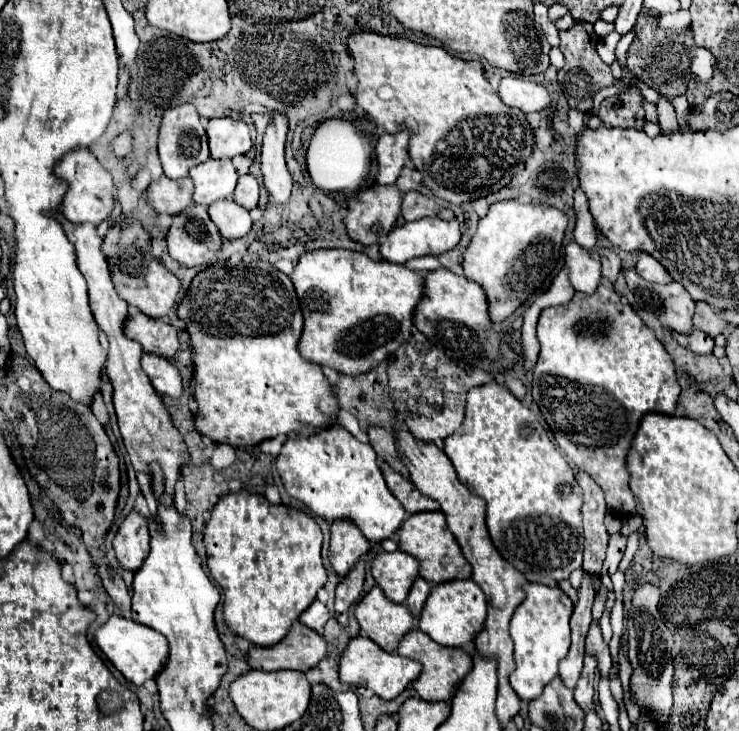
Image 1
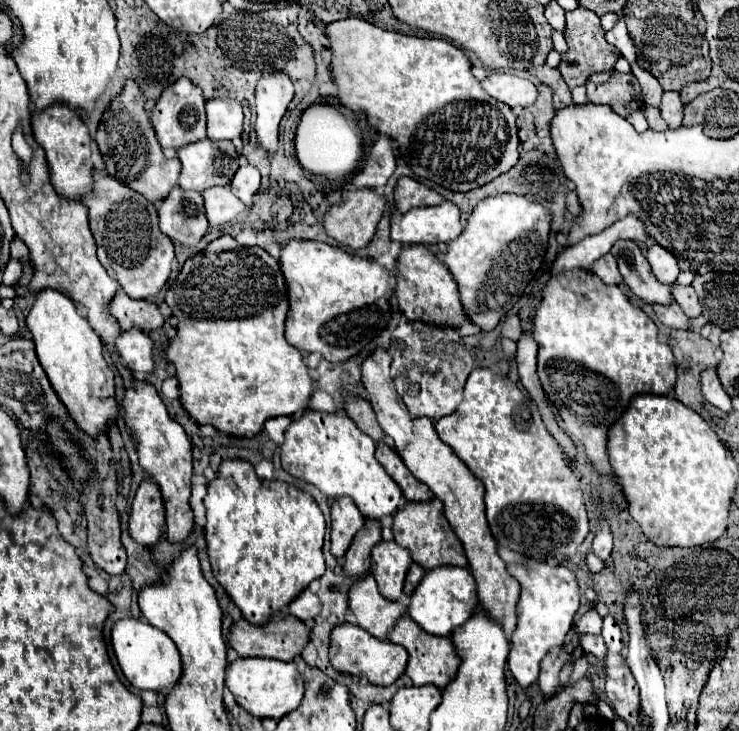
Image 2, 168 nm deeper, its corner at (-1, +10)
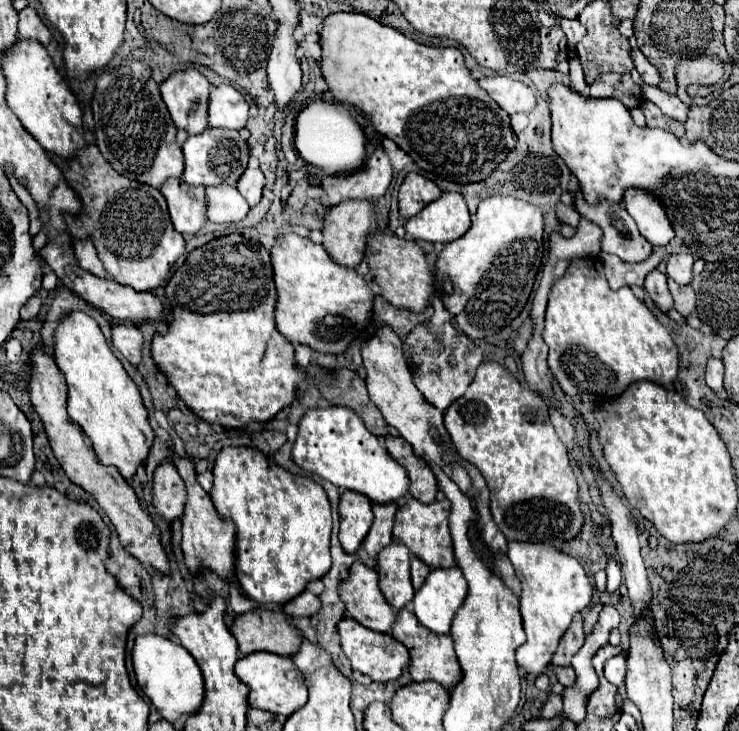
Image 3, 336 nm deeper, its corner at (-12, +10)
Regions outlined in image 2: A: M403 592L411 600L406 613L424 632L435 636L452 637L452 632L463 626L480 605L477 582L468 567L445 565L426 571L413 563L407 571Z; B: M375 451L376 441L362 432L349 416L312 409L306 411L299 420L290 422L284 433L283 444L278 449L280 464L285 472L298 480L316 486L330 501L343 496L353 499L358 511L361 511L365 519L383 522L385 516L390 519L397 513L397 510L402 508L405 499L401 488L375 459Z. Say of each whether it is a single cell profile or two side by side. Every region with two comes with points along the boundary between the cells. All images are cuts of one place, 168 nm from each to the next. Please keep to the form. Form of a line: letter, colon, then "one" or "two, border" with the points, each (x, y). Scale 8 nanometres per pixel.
A: two, border (426, 571), (418, 584), (410, 596)
B: one

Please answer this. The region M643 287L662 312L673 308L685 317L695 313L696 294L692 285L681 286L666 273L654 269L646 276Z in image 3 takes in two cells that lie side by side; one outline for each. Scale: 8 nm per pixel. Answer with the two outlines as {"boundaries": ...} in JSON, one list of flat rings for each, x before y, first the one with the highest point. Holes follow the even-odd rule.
{"boundaries":[[[657,269,651,270,643,282,643,287,662,312,666,313,673,308,673,299,667,286,666,273,663,274]],[[667,277,667,286,673,299,673,309,682,316,689,316,695,313,696,294,692,285,681,286,674,279]]]}

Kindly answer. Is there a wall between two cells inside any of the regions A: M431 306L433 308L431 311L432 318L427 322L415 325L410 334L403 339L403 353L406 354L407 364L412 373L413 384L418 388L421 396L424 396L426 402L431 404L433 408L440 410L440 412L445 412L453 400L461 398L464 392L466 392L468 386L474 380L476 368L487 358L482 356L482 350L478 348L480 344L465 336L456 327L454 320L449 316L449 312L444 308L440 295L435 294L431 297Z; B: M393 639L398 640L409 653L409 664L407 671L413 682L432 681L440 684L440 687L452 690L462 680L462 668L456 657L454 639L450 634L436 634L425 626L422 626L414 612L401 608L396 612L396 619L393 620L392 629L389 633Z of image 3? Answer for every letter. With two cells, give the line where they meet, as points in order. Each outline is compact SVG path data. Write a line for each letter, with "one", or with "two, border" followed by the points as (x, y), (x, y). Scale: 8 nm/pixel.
A: one
B: one

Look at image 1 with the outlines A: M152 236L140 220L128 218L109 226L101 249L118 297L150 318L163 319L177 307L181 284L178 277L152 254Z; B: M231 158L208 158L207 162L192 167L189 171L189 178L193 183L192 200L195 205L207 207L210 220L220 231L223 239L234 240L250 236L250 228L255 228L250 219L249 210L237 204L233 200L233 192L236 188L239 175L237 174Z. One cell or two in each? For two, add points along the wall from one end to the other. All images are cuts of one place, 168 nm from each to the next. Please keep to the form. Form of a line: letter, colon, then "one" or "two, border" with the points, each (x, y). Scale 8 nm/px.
A: one
B: two, border (232, 197), (216, 199), (207, 207)

